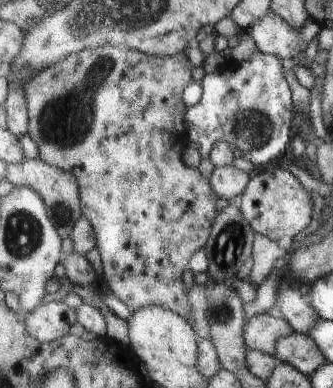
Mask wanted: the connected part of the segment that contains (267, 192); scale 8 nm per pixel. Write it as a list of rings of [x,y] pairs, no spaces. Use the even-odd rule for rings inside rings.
[[[268,167],[261,173],[253,174],[238,201],[243,219],[249,223],[254,233],[278,240],[285,235],[293,238],[309,225],[311,201],[299,181],[285,169]]]

